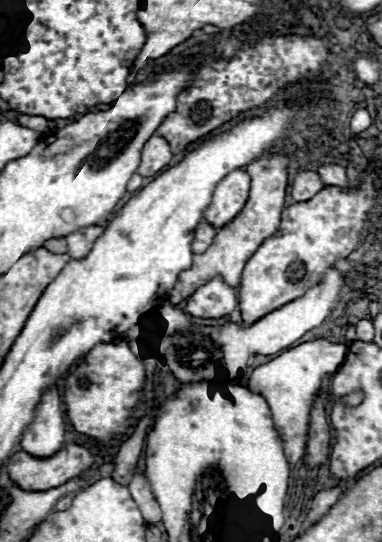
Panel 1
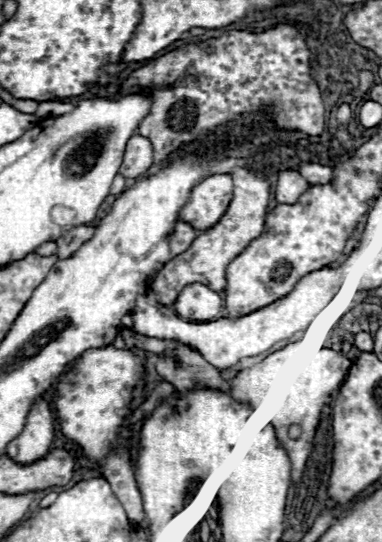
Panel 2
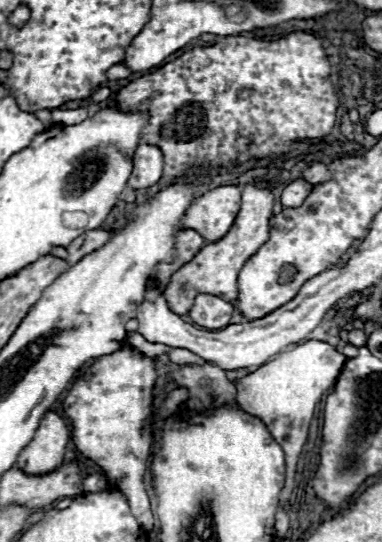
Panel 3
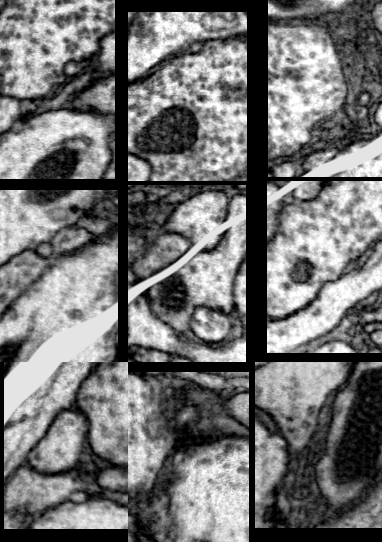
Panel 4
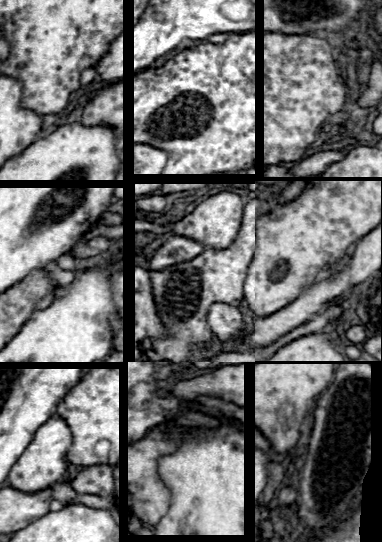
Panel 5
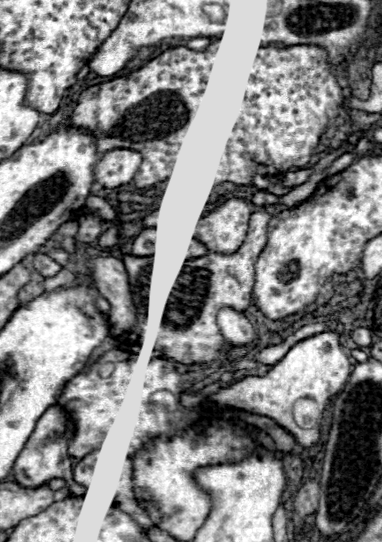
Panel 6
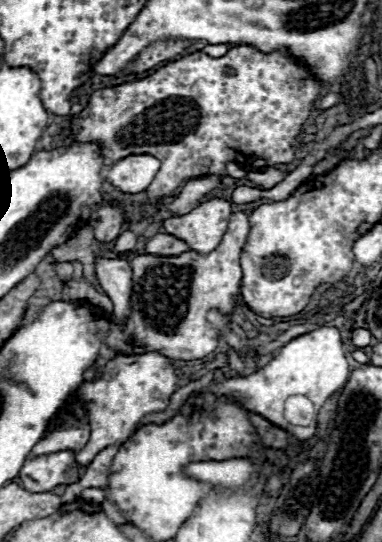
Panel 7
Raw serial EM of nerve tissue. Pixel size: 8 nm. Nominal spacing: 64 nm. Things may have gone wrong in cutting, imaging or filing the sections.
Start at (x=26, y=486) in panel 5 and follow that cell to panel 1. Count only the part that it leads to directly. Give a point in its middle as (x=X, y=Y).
(x=44, y=436)

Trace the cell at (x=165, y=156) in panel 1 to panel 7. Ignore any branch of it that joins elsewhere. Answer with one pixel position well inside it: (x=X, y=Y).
(x=133, y=174)

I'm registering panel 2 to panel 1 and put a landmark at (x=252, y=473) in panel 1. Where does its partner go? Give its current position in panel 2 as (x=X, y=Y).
(x=251, y=484)

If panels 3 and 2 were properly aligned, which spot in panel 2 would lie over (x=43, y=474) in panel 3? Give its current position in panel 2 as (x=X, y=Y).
(x=32, y=467)

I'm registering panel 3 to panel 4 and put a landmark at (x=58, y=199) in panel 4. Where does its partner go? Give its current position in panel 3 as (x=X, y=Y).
(x=78, y=203)

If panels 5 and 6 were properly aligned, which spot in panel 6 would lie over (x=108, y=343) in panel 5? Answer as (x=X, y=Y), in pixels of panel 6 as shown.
(x=107, y=334)

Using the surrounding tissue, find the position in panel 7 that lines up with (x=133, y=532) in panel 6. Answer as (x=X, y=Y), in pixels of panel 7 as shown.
(x=117, y=528)

